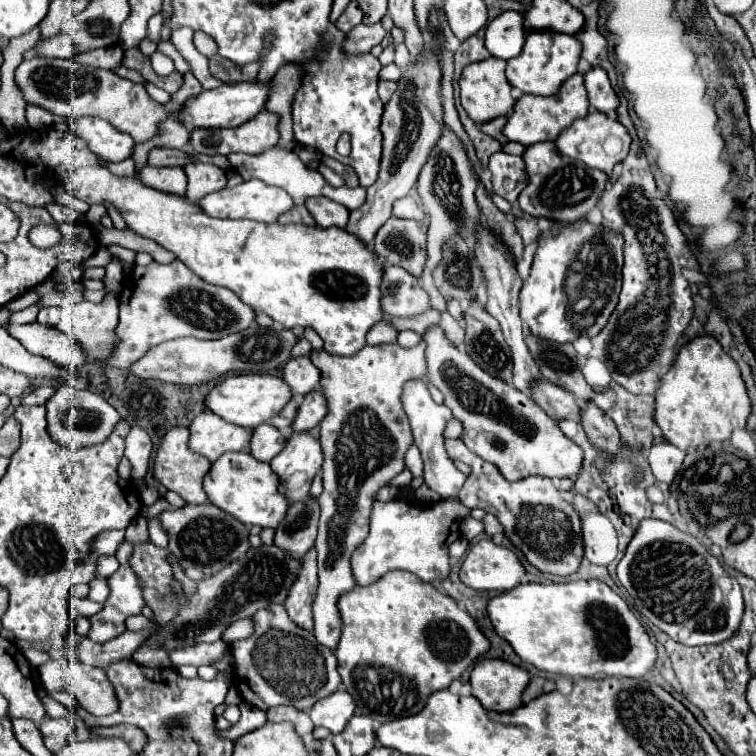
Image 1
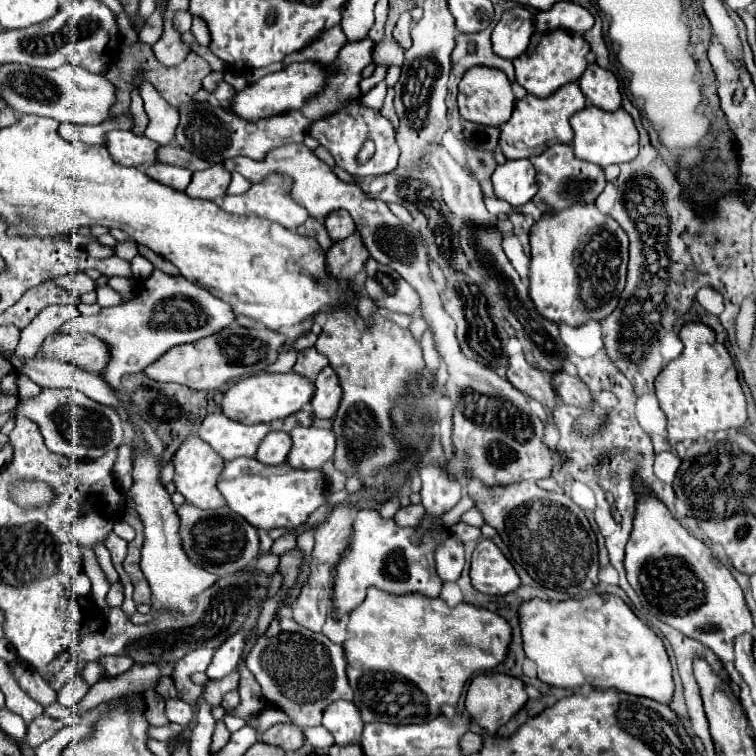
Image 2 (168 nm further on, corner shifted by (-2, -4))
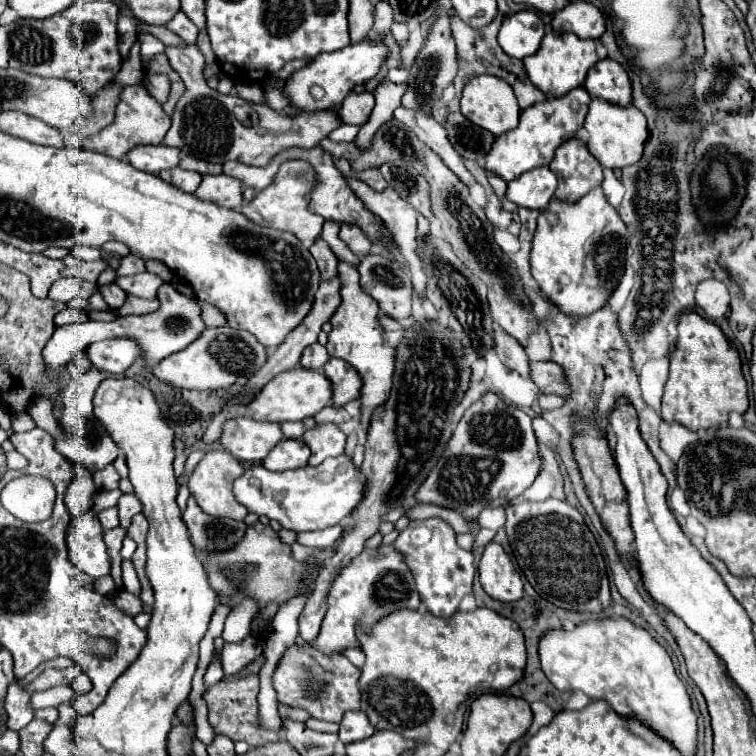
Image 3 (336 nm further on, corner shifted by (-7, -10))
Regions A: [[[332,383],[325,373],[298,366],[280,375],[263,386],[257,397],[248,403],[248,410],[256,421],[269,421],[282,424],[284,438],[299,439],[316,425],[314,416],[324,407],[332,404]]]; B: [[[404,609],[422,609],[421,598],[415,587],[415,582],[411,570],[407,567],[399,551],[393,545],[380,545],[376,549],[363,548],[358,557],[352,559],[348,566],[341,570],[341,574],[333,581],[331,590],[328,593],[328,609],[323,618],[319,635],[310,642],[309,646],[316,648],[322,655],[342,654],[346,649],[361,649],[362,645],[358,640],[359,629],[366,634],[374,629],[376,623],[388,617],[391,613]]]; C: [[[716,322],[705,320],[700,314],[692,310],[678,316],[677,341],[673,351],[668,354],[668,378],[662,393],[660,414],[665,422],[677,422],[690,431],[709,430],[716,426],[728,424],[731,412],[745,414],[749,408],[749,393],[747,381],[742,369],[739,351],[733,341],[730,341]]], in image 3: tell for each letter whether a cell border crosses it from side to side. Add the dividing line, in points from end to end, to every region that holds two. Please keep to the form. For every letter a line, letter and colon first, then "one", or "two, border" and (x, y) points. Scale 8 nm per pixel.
A: two, border (313, 417), (309, 416), (301, 420), (285, 421), (282, 424)
B: one
C: one

